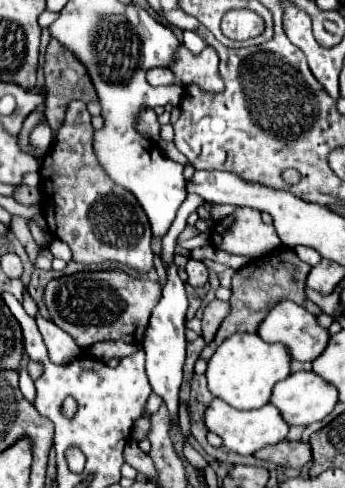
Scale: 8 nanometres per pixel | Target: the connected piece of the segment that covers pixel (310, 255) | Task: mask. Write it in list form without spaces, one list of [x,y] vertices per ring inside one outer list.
[[[300,245],[300,247],[296,247],[294,251],[296,251],[296,255],[298,255],[304,263],[308,263],[308,265],[312,265],[312,267],[320,263],[320,255],[318,255],[314,249],[310,249],[310,247],[302,247],[302,245]]]

